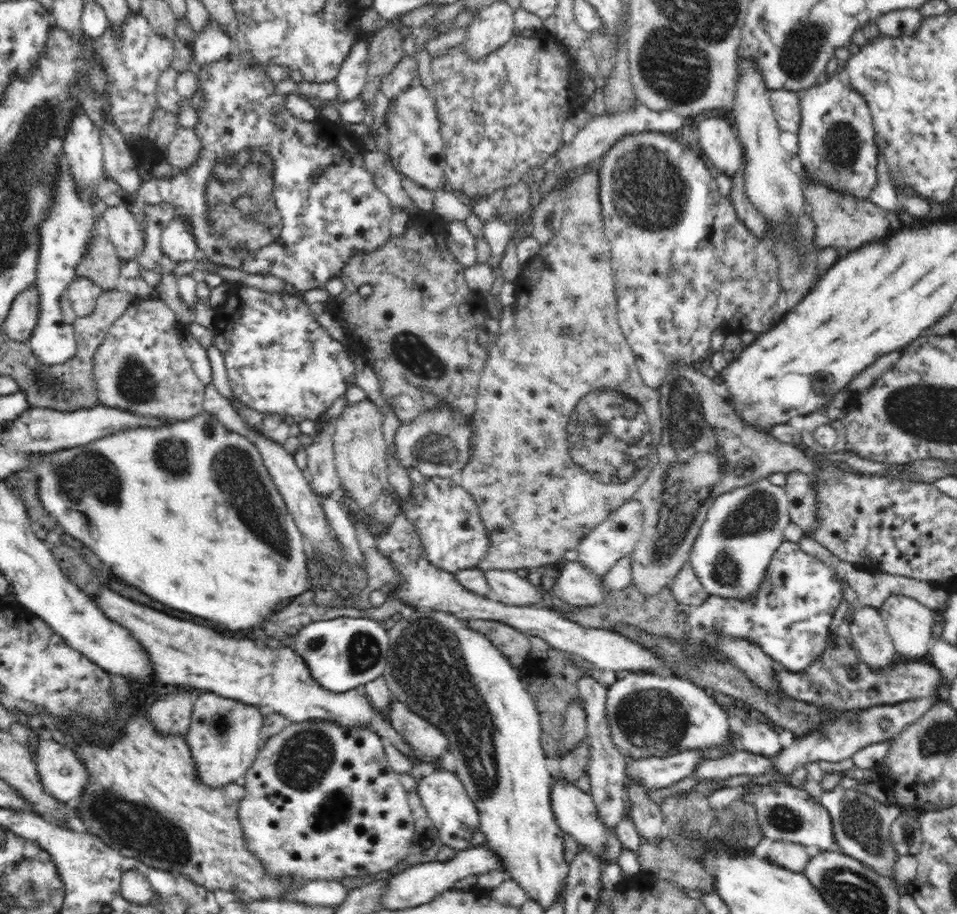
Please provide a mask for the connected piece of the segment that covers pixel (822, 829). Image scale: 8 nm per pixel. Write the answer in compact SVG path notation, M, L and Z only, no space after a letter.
M787 782L771 784L749 783L748 792L741 800L753 804L762 834L774 841L782 840L802 846L814 846L821 851L840 851L832 836L832 823L829 812L802 787Z

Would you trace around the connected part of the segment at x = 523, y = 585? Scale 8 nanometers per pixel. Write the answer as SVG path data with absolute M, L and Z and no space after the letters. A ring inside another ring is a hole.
M488 569L483 573L491 588L490 599L510 606L542 607L541 594L529 580L516 575L515 571Z

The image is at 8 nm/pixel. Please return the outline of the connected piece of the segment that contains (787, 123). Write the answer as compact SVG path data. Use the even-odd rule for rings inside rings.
M772 89L769 95L779 129L798 133L801 123L800 93L786 89Z

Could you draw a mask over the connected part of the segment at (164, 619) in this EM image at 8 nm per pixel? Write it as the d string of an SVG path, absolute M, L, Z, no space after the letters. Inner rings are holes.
M102 586L92 598L100 610L114 622L123 626L141 644L154 667L156 681L164 684L189 686L204 692L212 691L224 698L231 698L258 707L262 713L282 714L292 723L304 720L329 720L345 728L369 726L380 738L389 740L402 754L417 764L416 757L404 737L394 729L390 719L382 717L368 701L366 694L350 689L341 693L322 687L310 673L306 661L290 648L270 648L260 640L228 638L220 632L182 622L168 614L140 606L124 596Z

